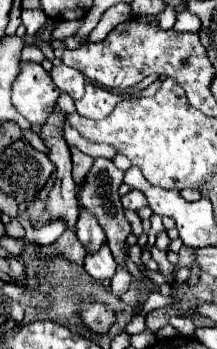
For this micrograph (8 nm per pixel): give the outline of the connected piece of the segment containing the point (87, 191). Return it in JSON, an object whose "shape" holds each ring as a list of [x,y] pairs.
{"shape":[[[95,159],[93,167],[91,167],[81,191],[79,191],[81,207],[85,207],[85,209],[89,209],[91,213],[97,215],[97,221],[107,235],[107,245],[109,245],[109,249],[111,249],[111,253],[117,261],[117,273],[111,279],[111,293],[115,293],[115,297],[121,297],[123,293],[127,293],[129,285],[133,281],[131,273],[127,269],[123,269],[125,267],[125,245],[127,245],[127,237],[131,233],[131,225],[125,219],[125,213],[123,213],[123,207],[121,207],[121,197],[117,193],[119,185],[123,183],[121,181],[123,177],[125,177],[125,173],[121,169],[117,169],[111,159]]]}

